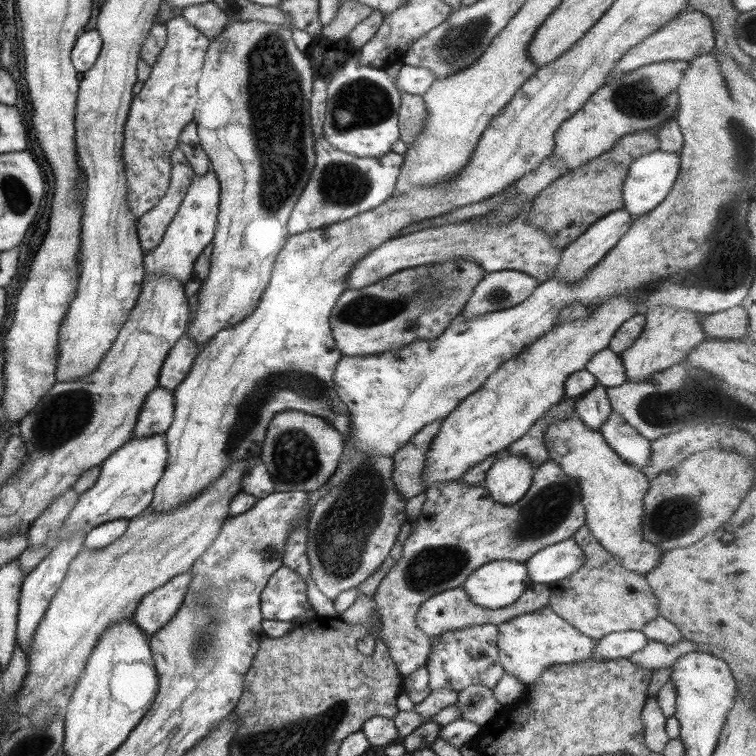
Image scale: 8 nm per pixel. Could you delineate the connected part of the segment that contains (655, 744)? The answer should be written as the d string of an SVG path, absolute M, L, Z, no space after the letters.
M649 696L646 699L640 719L644 726L645 746L650 752L656 752L657 755L661 755L670 738L665 734L664 729L667 718L663 716L654 696Z

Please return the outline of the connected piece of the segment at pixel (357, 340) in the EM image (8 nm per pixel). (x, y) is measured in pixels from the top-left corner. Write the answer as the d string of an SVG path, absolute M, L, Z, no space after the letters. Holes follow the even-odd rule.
M449 258L441 263L405 268L363 288L345 289L328 316L337 350L343 356L377 355L413 340L440 335L449 321L463 311L470 292L484 273L470 260ZM425 292L437 292L437 299L435 293Z

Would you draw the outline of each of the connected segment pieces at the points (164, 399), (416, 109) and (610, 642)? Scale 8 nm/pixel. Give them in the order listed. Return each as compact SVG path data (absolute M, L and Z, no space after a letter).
M155 387L145 397L139 411L132 438L164 433L172 421L173 393L169 389Z
M399 91L400 109L398 110L398 140L407 147L422 132L425 119L427 119L426 106L419 96L407 95Z
M623 630L609 632L594 644L590 658L593 661L609 661L618 658L628 658L631 653L643 648L647 638L639 630Z

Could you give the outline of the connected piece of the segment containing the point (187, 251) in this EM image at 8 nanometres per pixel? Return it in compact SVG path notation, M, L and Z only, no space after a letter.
M212 168L201 176L194 175L191 185L177 209L177 214L165 229L161 242L150 253L143 255L144 278L166 274L184 286L195 277L193 264L195 264L197 256L201 254L201 250L212 242L214 237L219 192L219 182L217 182Z

